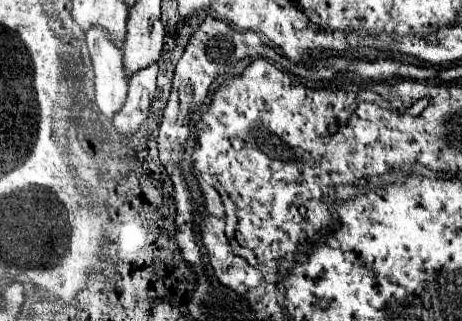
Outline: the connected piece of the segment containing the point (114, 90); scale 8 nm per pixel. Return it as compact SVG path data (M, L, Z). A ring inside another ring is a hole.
M102 27L86 31L86 45L94 67L96 105L104 117L112 119L126 101L128 79L122 69L122 49L118 49Z

